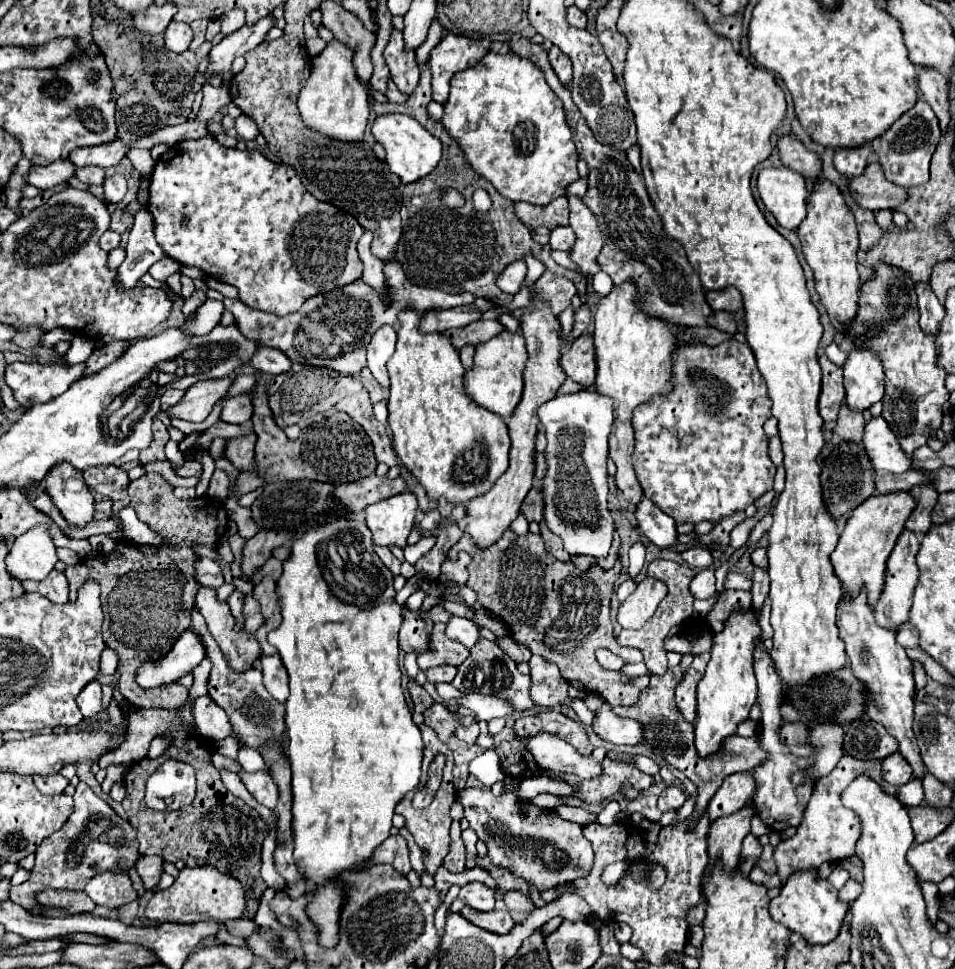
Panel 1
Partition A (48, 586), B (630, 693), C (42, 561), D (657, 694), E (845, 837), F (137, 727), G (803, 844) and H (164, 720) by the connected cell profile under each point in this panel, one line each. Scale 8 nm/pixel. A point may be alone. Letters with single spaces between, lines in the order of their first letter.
A
B
C
D
E G
F H

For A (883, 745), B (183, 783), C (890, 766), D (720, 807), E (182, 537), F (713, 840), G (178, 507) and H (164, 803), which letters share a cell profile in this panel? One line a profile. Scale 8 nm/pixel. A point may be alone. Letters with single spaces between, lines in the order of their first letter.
A
B H
C
D
E G
F

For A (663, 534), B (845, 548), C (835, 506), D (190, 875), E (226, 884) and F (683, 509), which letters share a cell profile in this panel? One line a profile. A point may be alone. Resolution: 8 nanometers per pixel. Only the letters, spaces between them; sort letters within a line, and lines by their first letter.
A
B
C
D E
F

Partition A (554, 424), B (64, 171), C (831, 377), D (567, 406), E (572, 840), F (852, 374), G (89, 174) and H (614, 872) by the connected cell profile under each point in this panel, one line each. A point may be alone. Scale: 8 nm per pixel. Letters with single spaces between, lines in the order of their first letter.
A D
B
C
E
F
G
H

